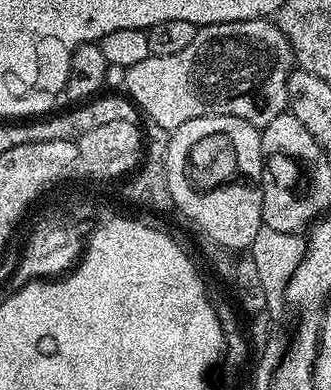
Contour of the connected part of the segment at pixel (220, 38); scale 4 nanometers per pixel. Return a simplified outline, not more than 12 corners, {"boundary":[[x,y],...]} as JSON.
{"boundary":[[270,18],[203,25],[189,49],[126,68],[124,90],[172,132],[247,99],[291,43]]}

